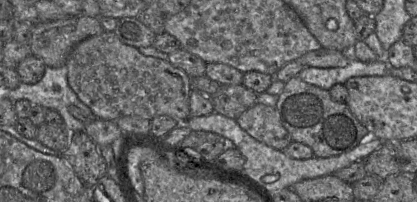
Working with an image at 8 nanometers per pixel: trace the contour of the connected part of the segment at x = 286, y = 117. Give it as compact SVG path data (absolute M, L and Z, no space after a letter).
M299 77L285 83L275 109L292 141L309 146L315 157L339 156L371 140L370 132L351 113L346 103L334 101L328 90L308 84Z

